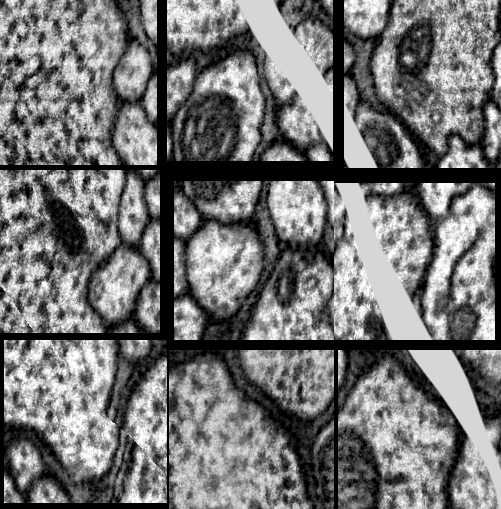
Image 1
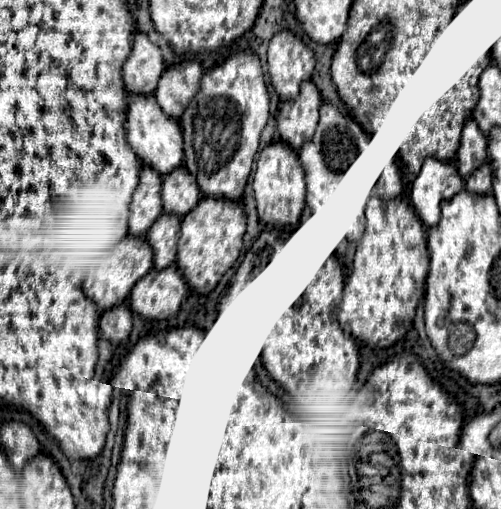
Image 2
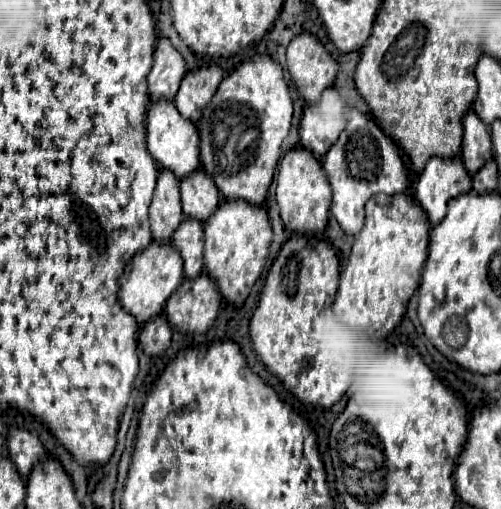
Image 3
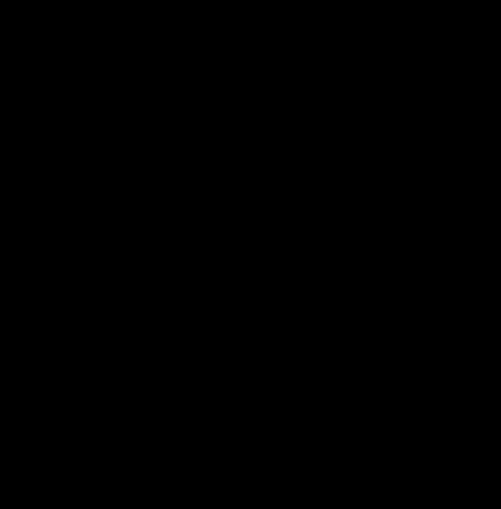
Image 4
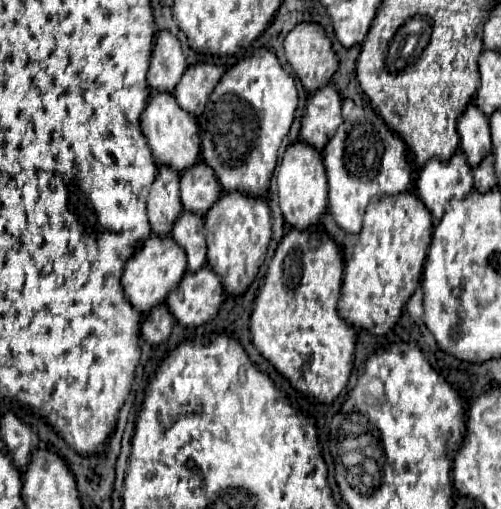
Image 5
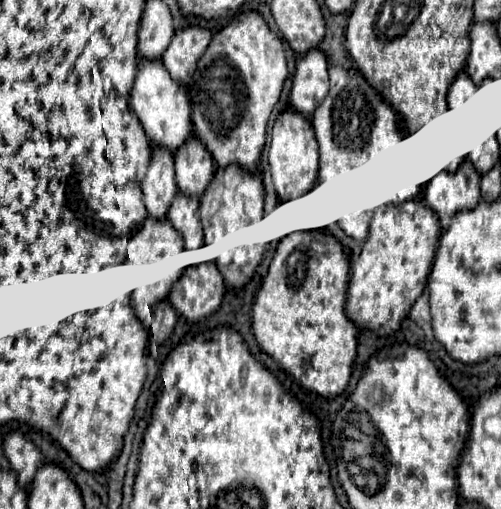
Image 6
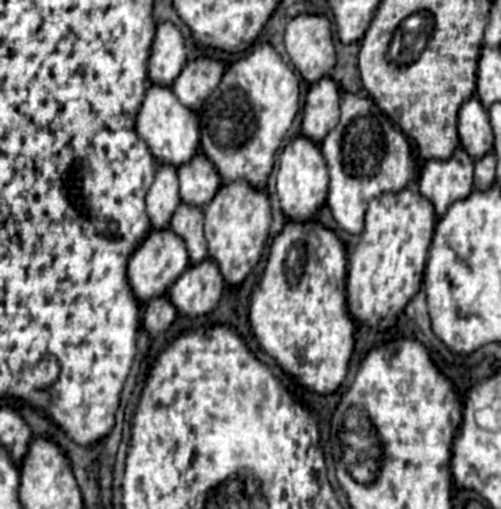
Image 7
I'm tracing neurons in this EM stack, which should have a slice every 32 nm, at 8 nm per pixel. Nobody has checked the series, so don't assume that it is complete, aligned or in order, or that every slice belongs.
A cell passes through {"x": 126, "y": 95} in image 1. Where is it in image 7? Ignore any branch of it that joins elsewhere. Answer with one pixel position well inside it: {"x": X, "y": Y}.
{"x": 167, "y": 58}

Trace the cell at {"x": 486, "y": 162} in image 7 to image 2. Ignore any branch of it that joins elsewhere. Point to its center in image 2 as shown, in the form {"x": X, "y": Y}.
{"x": 480, "y": 182}

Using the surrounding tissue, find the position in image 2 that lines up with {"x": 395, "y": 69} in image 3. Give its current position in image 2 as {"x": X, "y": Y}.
{"x": 370, "y": 58}

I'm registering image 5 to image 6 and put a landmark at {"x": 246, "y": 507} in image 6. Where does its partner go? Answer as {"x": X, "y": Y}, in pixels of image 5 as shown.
{"x": 243, "y": 505}

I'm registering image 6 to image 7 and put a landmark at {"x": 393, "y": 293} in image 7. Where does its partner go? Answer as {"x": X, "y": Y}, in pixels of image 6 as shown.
{"x": 397, "y": 297}

